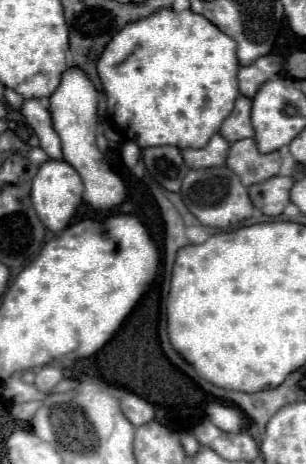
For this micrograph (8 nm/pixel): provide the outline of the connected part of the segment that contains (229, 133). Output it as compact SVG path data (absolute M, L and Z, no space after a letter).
M248 97L236 99L234 111L228 115L228 119L220 127L220 135L226 137L228 143L254 137L254 129L250 123L250 107L252 107L252 101Z

